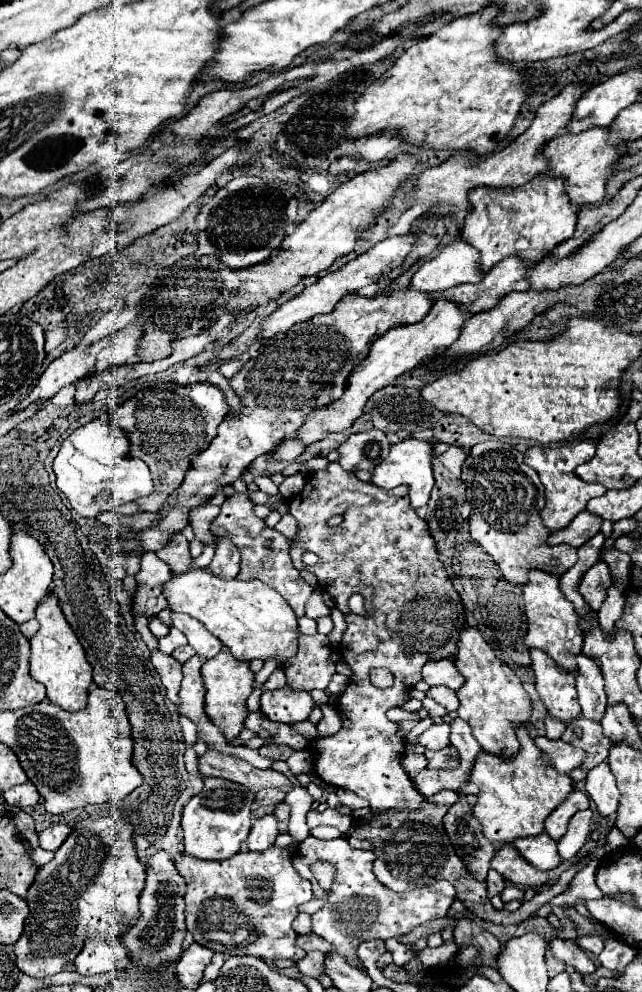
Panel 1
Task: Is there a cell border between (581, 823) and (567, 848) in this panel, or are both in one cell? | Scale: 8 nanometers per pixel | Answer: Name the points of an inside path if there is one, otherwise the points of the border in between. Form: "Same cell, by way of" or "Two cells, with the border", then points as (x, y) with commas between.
Same cell, by way of (580, 836)

